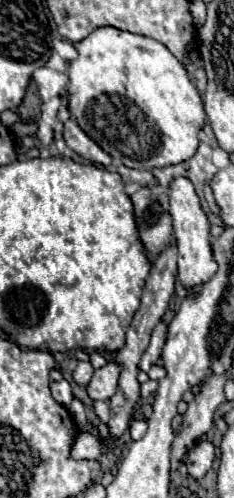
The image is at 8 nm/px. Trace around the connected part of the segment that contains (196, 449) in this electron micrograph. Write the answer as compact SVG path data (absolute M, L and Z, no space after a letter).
M198 441L186 455L188 473L194 479L202 479L214 461L214 445L210 441Z

